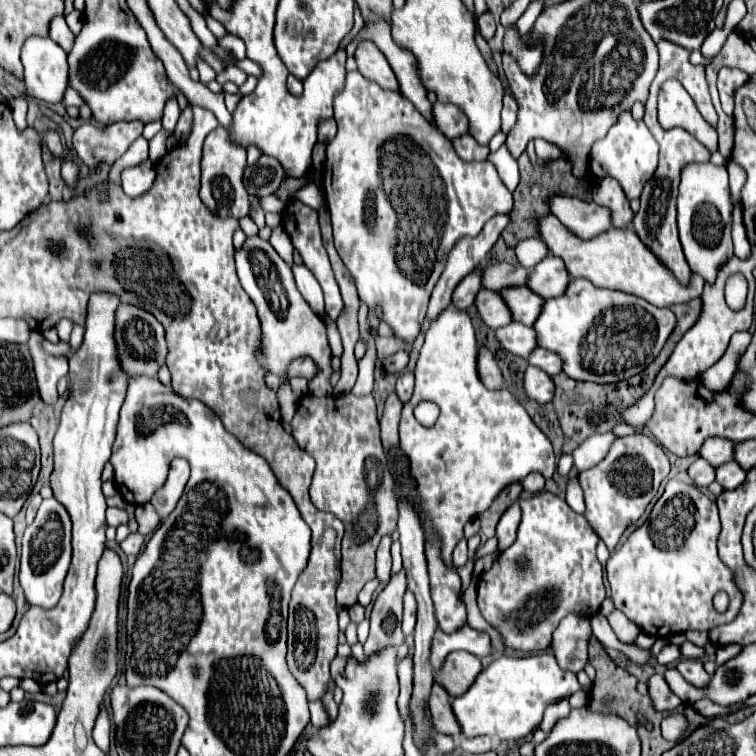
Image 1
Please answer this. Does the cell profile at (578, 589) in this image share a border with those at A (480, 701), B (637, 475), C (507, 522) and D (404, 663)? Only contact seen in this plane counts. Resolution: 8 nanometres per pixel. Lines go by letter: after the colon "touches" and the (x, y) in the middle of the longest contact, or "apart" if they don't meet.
A: touches (533, 653)
B: touches (591, 527)
C: touches (517, 526)
D: apart

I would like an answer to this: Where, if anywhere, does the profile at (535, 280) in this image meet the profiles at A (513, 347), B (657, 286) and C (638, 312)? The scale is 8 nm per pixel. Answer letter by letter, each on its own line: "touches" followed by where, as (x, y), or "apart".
A: apart
B: touches (563, 263)
C: touches (561, 294)

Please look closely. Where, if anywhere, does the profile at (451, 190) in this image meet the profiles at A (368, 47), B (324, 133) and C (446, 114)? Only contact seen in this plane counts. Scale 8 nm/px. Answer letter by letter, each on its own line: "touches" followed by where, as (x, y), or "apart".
A: touches (375, 82)
B: touches (336, 130)
C: touches (439, 130)

